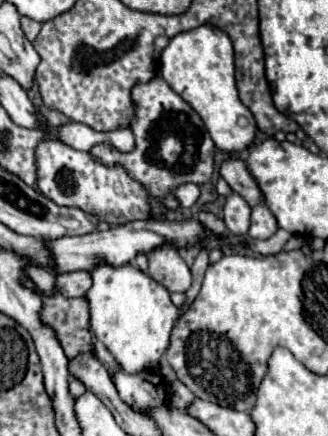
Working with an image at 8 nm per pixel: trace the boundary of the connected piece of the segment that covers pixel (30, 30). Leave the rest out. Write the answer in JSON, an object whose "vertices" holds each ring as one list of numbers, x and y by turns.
{"vertices":[[22,18,22,30,24,30,26,38,32,42,32,40,38,36,38,32,40,32,40,24,38,24,36,20,30,20,30,18]]}

